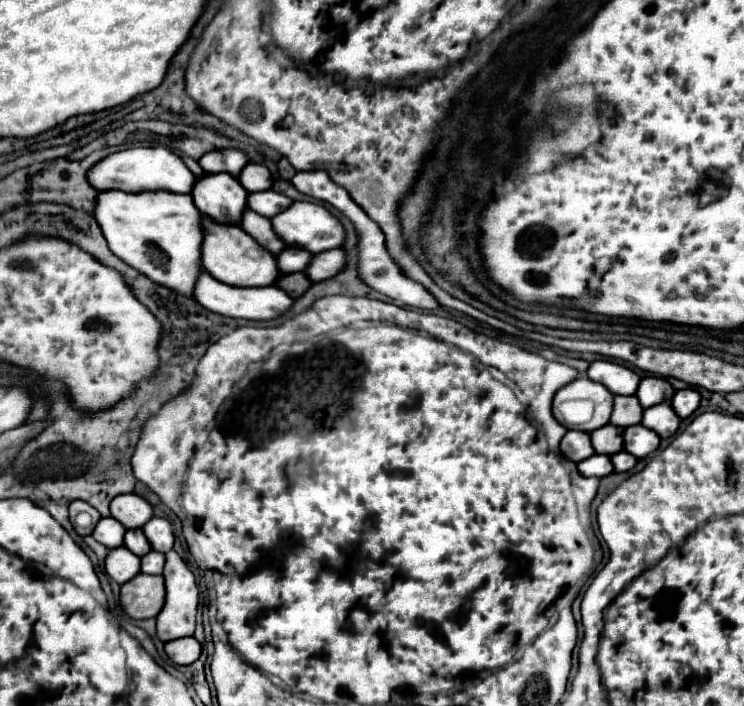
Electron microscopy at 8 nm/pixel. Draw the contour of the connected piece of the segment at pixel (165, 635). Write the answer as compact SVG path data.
M170 550L166 554L166 566L164 566L162 576L166 580L166 604L156 618L158 620L158 624L156 624L158 638L162 642L170 642L176 638L192 636L194 628L196 628L196 610L198 610L198 586L196 586L194 574L186 566L186 562L174 550Z

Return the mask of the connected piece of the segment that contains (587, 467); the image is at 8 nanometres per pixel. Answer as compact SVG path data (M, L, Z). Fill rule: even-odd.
M594 454L592 458L586 458L584 462L578 464L578 470L582 476L594 476L594 474L612 474L614 466L610 462L610 456L604 454Z

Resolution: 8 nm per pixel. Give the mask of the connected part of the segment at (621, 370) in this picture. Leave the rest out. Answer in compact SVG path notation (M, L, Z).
M606 360L592 362L588 368L588 378L604 384L612 394L622 394L622 396L632 396L640 382L640 376L630 368Z

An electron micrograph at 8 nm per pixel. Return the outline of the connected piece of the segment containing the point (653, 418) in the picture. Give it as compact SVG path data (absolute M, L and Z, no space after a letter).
M660 404L660 406L652 406L652 408L644 410L642 426L654 430L660 438L670 438L676 434L676 430L680 426L680 418L676 416L676 412L672 410L670 404Z

